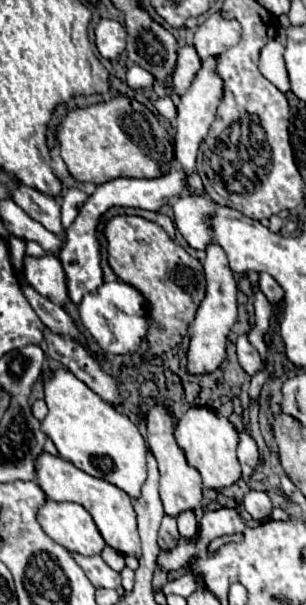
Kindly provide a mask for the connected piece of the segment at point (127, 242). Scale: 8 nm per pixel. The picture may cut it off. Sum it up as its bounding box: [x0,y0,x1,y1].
[105,216,205,358]

